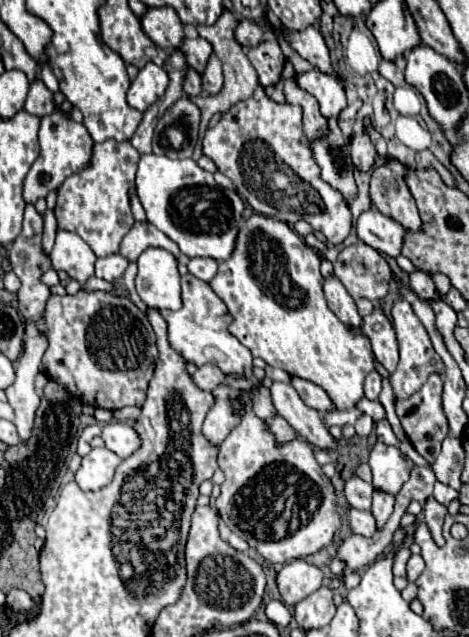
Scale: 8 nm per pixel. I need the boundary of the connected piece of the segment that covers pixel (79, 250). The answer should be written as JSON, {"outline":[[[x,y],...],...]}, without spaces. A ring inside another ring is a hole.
{"outline":[[[58,231],[56,245],[50,253],[50,261],[56,271],[64,269],[70,275],[70,279],[84,283],[94,275],[96,255],[88,247],[88,243],[84,243],[78,235],[68,231]]]}

